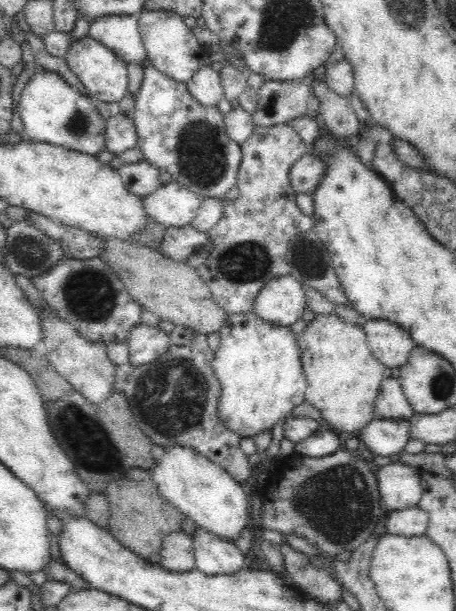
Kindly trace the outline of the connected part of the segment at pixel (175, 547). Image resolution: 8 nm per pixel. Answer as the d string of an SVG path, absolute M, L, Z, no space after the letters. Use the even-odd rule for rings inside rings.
M183 531L171 532L163 537L158 566L165 568L165 571L175 573L194 570L196 559L192 538L185 535Z

